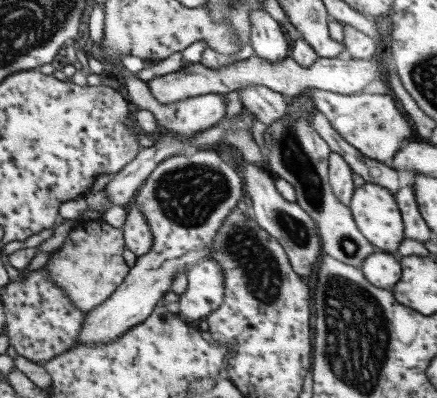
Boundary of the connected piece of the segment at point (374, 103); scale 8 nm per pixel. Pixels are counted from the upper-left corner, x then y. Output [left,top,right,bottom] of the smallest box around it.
[310,88,412,162]

